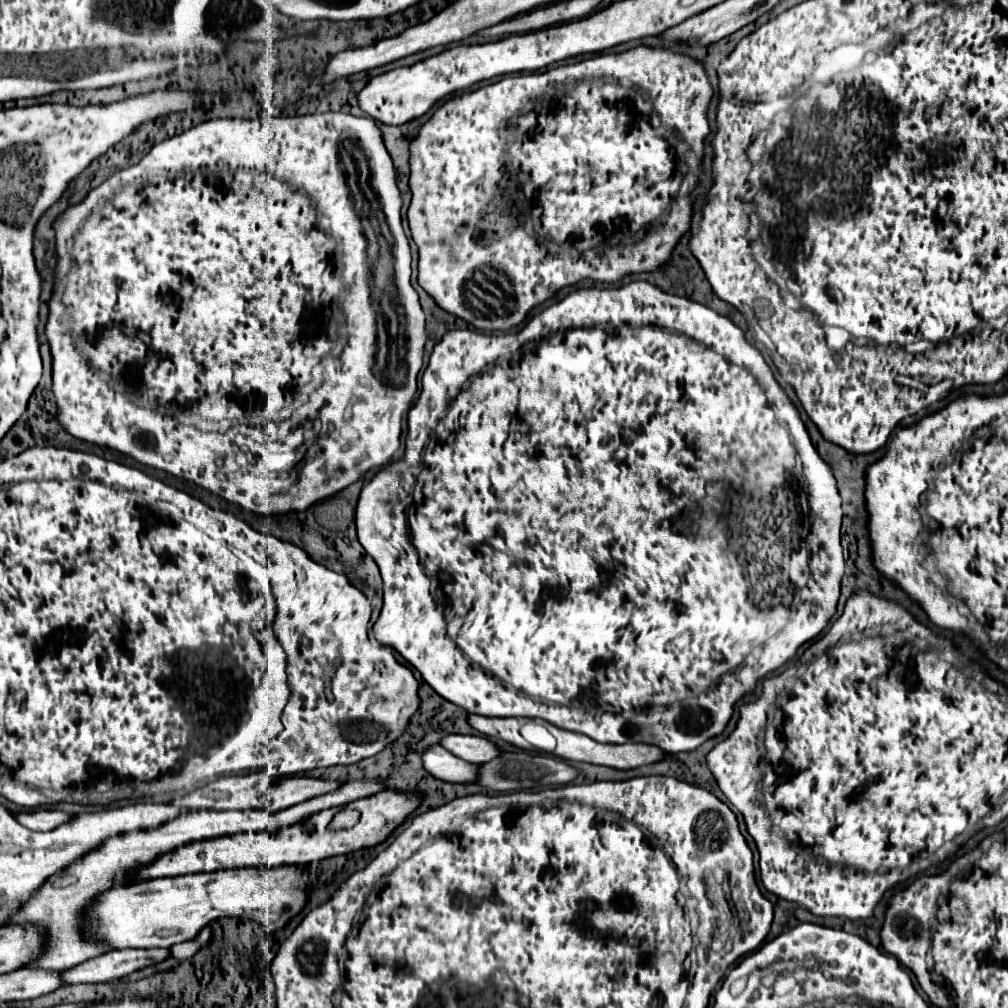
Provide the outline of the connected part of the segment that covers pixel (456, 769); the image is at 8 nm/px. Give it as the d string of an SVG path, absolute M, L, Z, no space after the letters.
M429 745L421 755L423 767L441 781L449 783L463 783L463 781L475 781L475 765L463 763L463 759L455 757L441 745Z

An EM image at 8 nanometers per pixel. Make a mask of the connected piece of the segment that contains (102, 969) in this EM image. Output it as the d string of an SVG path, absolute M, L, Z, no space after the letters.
M121 949L109 951L99 957L87 959L79 965L73 965L61 973L65 985L75 983L107 983L121 979L137 969L143 969L151 963L163 961L169 955L169 949Z

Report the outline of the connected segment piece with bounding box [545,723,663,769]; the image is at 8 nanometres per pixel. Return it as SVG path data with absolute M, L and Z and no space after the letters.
M545 723L545 727L557 739L557 747L553 755L565 761L583 761L613 769L631 769L663 759L663 751L651 745L609 745L609 743L603 745L589 739L587 735L565 731L551 723Z

